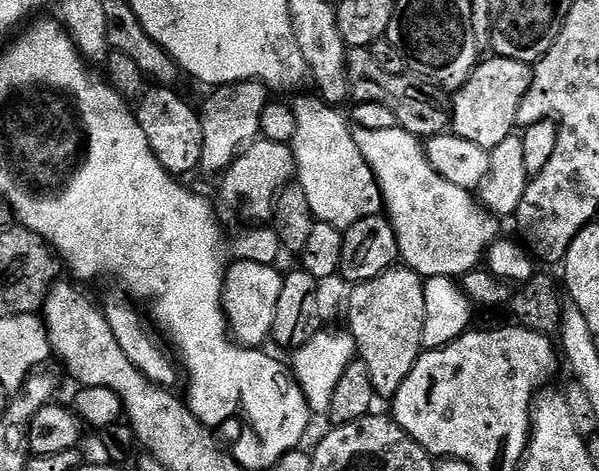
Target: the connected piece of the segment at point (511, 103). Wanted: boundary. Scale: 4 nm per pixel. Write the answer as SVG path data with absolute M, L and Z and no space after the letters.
M498 56L487 57L476 65L463 87L454 91L449 102L449 130L450 133L461 136L461 140L469 140L485 151L494 152L506 138L512 137L514 130L511 129L515 122L520 121L519 109L527 99L533 70L526 62Z

